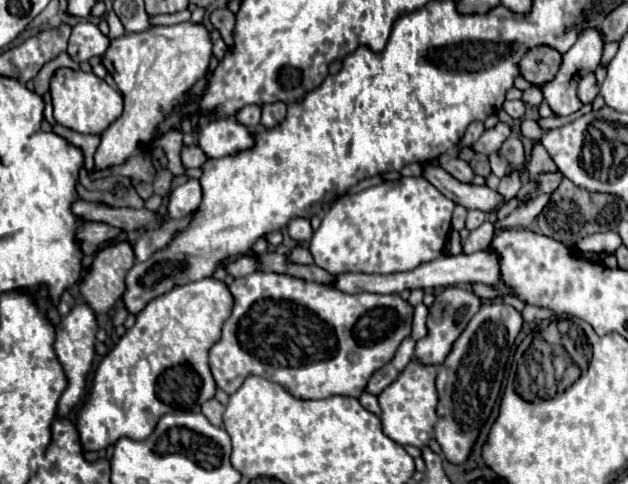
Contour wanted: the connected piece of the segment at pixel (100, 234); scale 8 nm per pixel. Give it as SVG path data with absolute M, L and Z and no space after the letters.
M81 224L75 232L75 240L79 242L83 254L95 254L103 244L113 240L119 232L121 232L119 228L107 228L107 224Z

